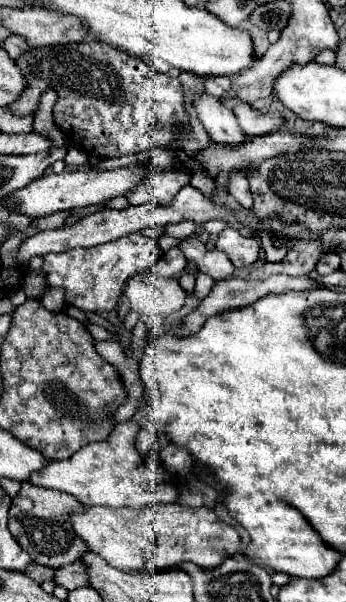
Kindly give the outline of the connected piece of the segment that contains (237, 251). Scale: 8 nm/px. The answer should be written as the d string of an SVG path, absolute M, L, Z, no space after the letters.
M225 228L217 238L217 250L225 252L237 268L249 268L259 260L259 240L241 236L235 228Z

